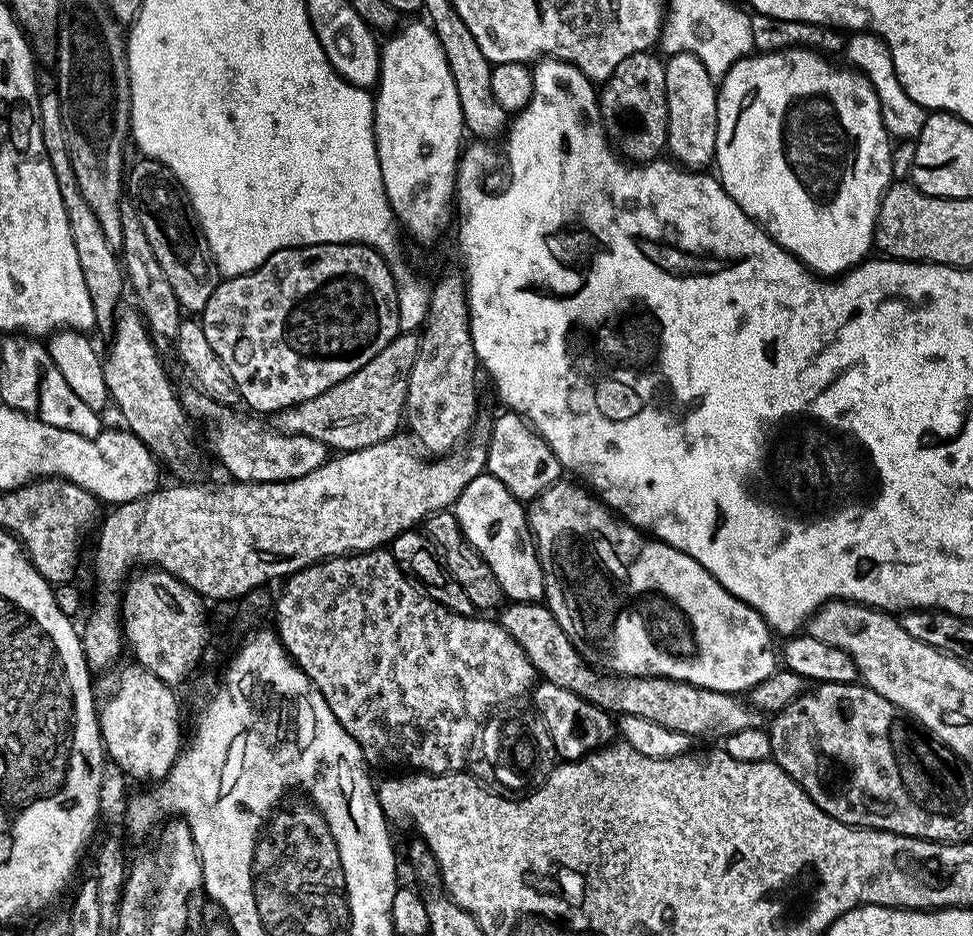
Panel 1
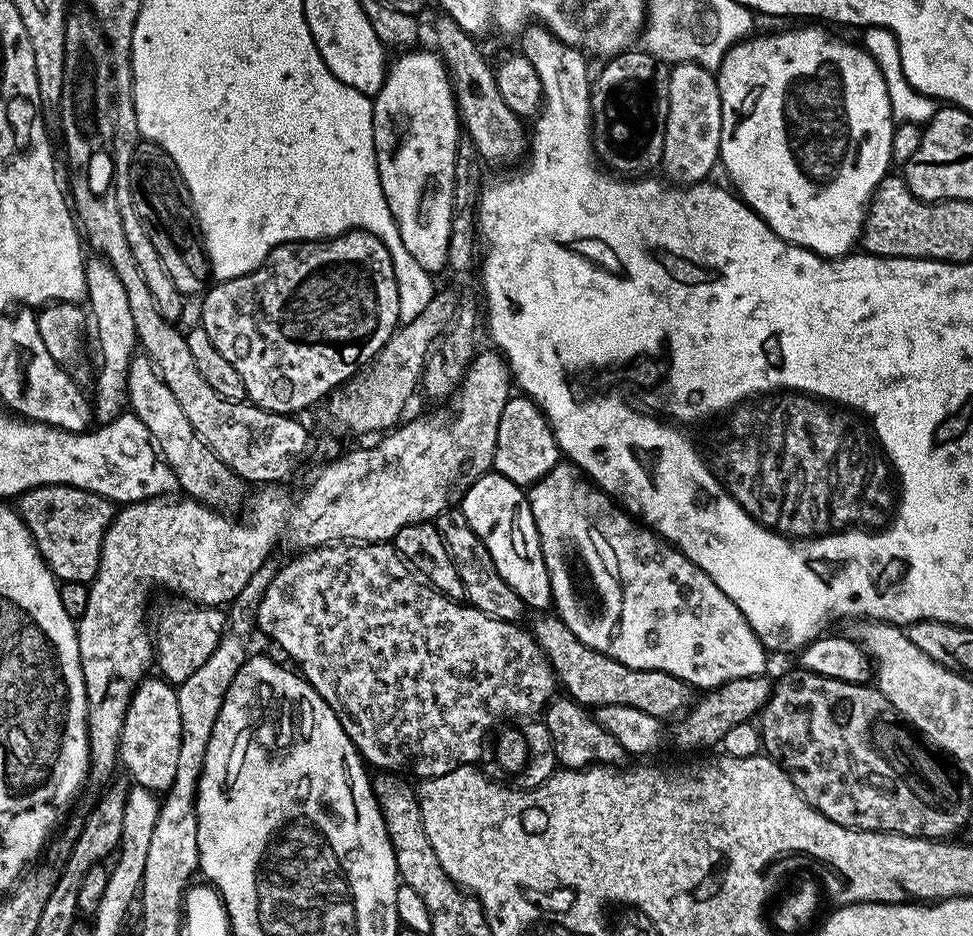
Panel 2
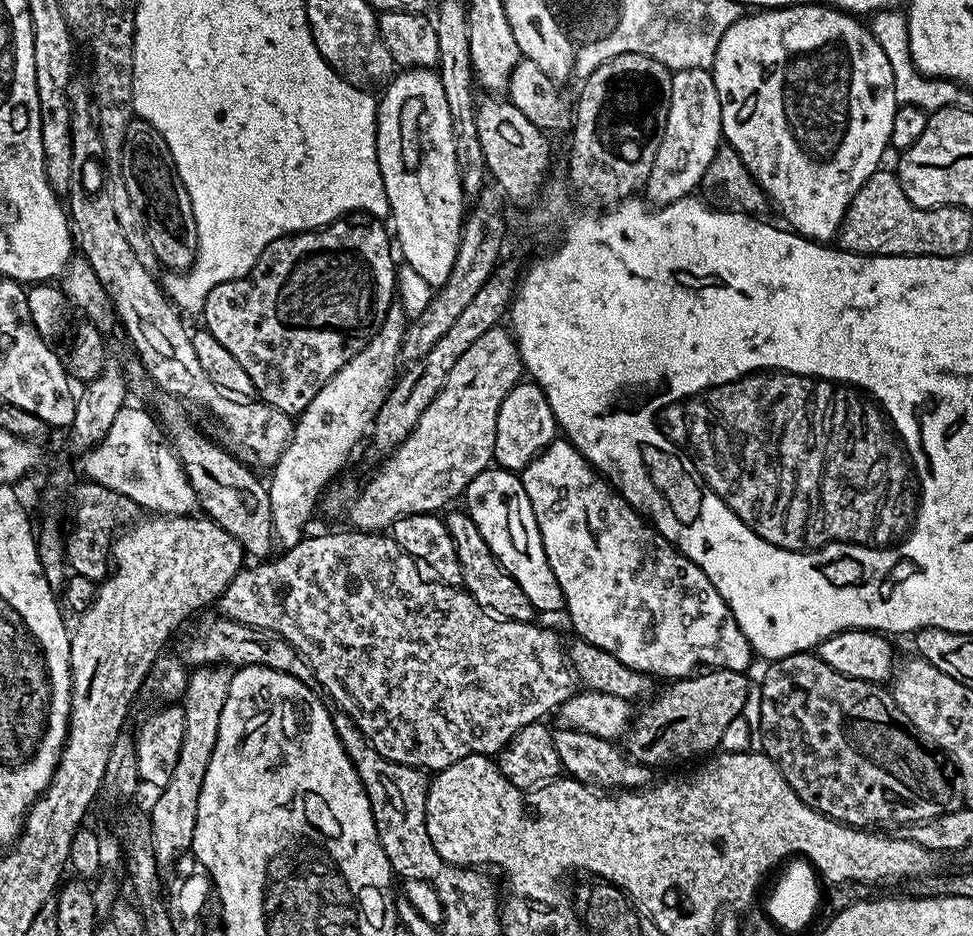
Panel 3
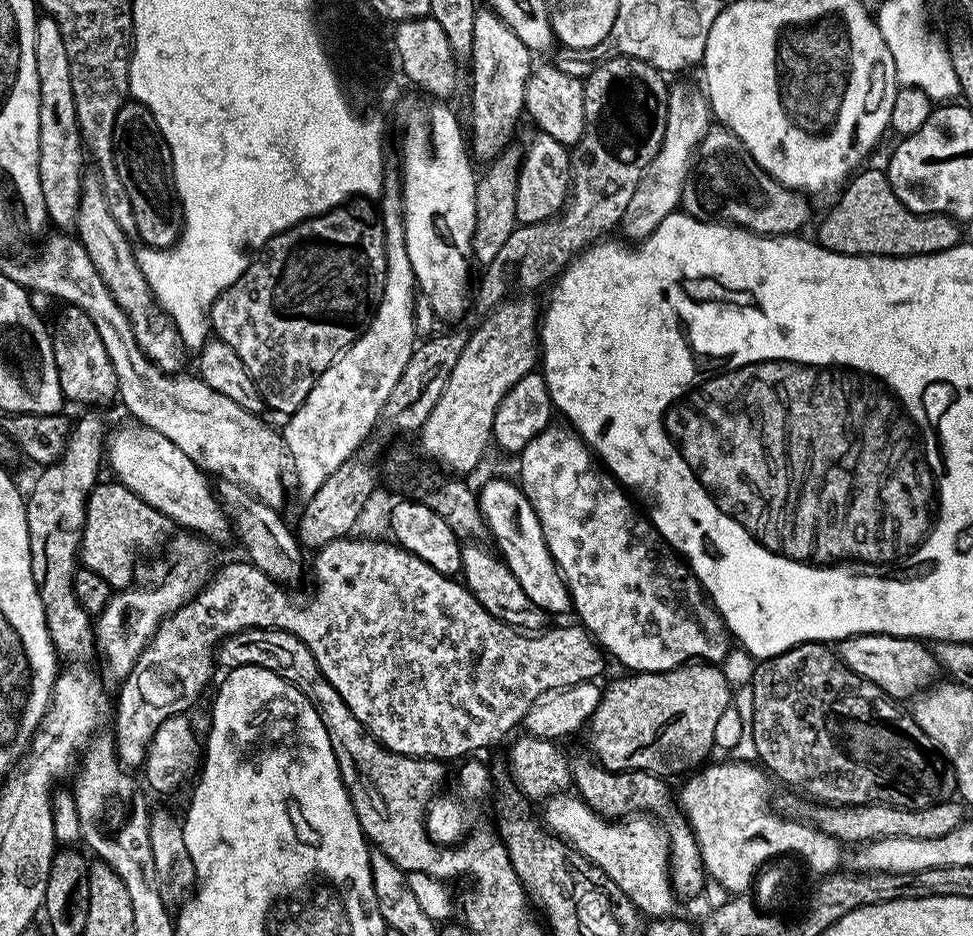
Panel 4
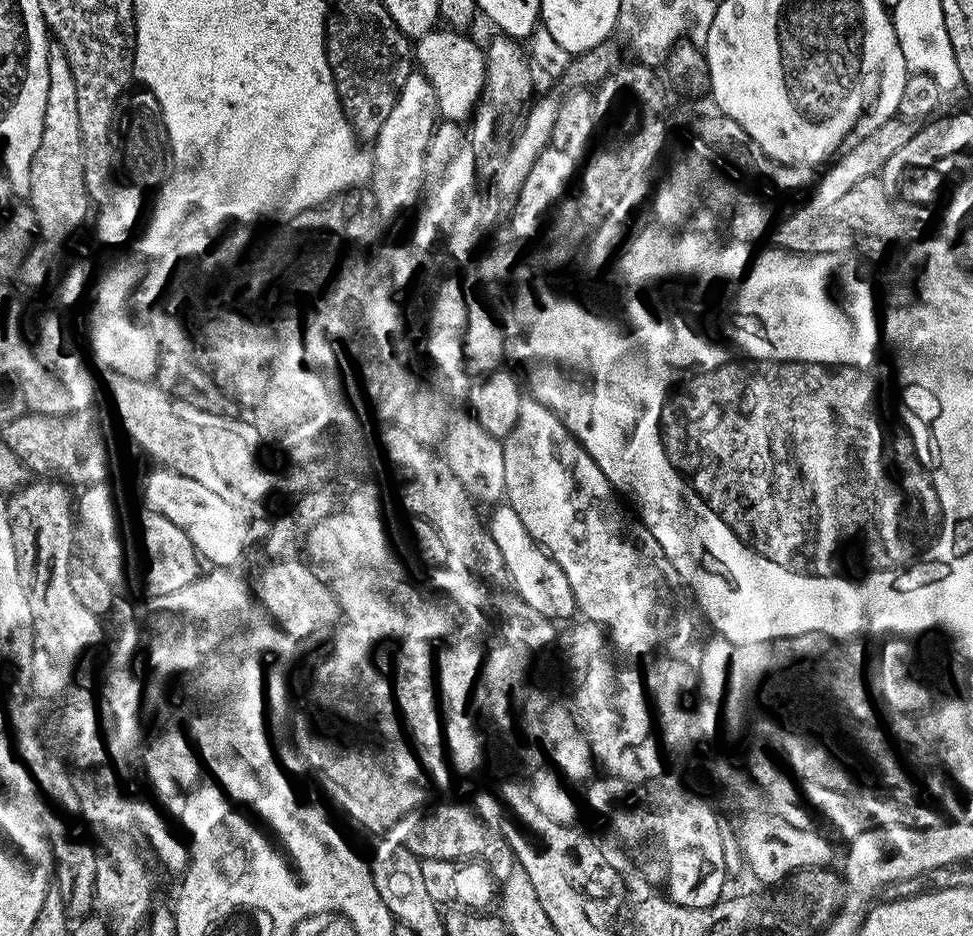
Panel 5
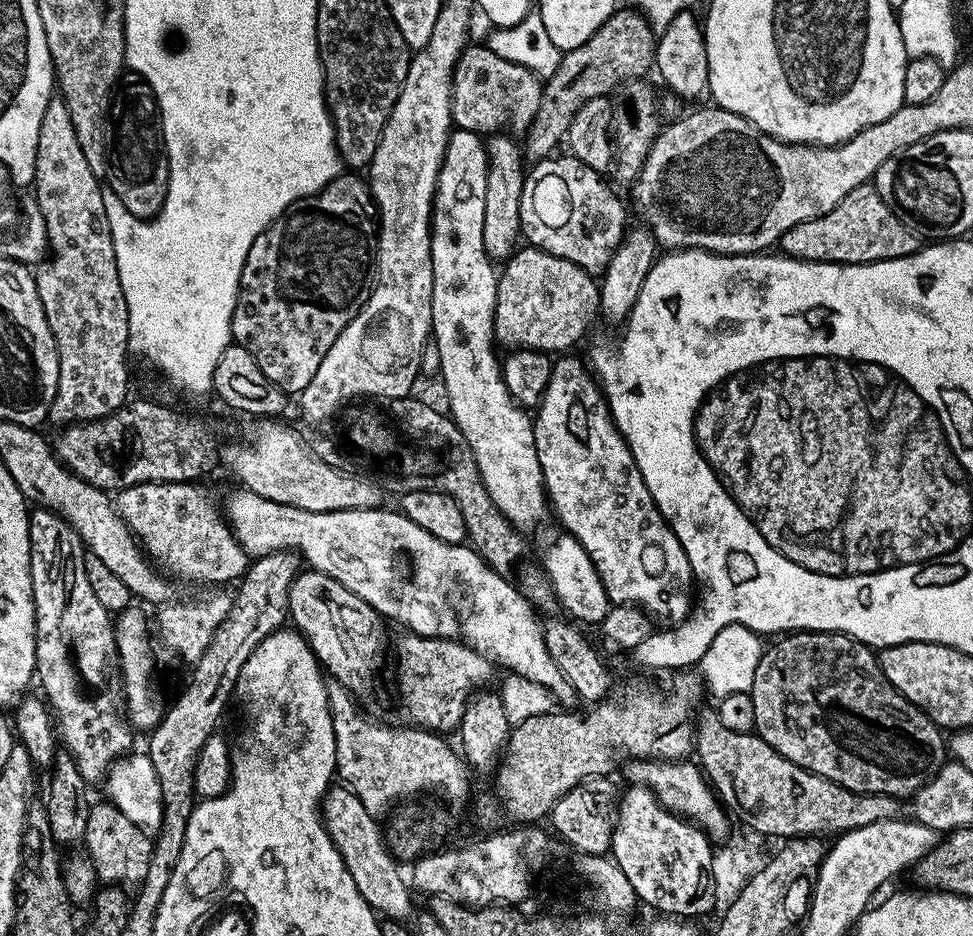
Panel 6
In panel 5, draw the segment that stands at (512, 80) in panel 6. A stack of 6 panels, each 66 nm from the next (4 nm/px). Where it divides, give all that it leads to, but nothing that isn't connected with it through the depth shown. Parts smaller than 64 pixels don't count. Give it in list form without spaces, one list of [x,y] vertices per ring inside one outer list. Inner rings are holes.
[[[433,30],[419,37],[414,44],[414,64],[434,86],[439,115],[448,122],[464,122],[476,111],[484,89],[485,49],[456,30]]]

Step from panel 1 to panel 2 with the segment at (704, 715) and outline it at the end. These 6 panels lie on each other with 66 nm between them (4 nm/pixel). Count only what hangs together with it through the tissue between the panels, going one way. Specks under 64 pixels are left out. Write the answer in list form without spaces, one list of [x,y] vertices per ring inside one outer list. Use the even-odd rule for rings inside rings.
[[[544,614],[530,631],[536,637],[536,644],[544,656],[552,663],[561,689],[578,704],[593,706],[595,709],[604,706],[630,706],[646,714],[659,718],[675,717],[683,713],[693,703],[694,689],[687,680],[680,680],[674,674],[658,670],[631,668],[574,638],[574,630],[566,626],[555,614]]]

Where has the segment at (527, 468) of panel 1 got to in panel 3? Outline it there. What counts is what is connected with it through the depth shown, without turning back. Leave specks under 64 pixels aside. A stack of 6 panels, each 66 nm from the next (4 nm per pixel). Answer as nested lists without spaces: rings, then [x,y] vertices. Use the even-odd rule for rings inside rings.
[[[535,382],[515,384],[506,394],[506,398],[502,398],[502,406],[498,410],[492,459],[507,472],[519,474],[531,460],[536,459],[545,448],[550,447],[557,436],[556,419],[550,410],[550,402],[539,384]]]

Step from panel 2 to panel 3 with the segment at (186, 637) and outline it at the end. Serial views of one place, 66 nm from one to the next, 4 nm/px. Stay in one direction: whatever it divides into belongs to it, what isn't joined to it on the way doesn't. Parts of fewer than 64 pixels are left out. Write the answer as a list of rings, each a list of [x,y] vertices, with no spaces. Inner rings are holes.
[[[215,618],[209,624],[204,624],[184,644],[182,660],[188,666],[201,665],[229,665],[236,668],[262,666],[270,670],[278,670],[298,678],[303,684],[311,685],[314,677],[312,668],[305,662],[303,656],[290,646],[278,634],[267,632],[261,628],[249,628],[246,624],[239,624],[236,620]]]

